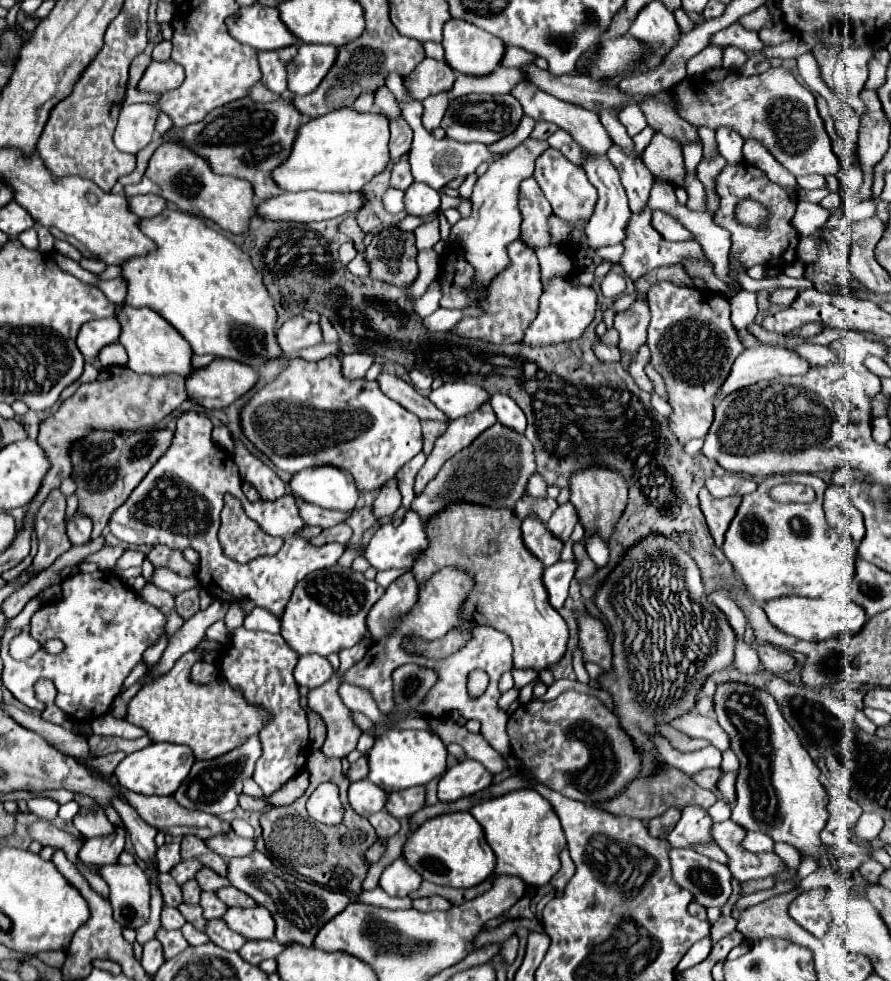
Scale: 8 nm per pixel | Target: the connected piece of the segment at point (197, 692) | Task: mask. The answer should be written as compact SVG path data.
M207 638L197 645L196 648L184 654L177 660L173 668L169 670L169 674L163 674L151 682L147 682L129 702L127 706L127 720L135 726L141 726L147 730L147 736L153 742L177 742L177 744L187 744L197 760L209 760L215 756L221 756L237 746L241 746L245 742L247 736L261 732L261 728L265 728L265 724L269 724L269 712L265 712L265 708L257 708L255 704L249 704L243 696L241 690L232 688L224 679L217 679L210 684L193 684L189 670L195 662L203 657L203 652L218 651L222 645L217 642L211 642Z

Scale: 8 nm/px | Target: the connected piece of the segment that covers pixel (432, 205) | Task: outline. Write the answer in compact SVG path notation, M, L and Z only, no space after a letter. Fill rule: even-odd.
M413 182L405 190L405 210L411 216L427 216L439 210L439 192L429 188L427 184Z

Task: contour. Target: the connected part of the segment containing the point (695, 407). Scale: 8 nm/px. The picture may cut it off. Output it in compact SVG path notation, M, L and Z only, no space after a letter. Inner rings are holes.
M669 280L653 284L647 294L651 308L651 324L647 346L651 350L649 364L663 376L673 416L669 428L681 440L705 438L713 422L715 400L721 384L727 380L735 358L745 350L733 322L731 306L723 294L699 288L681 288Z

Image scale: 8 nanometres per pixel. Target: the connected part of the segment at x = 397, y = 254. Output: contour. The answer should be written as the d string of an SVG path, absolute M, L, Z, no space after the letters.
M397 226L383 228L365 248L365 260L371 272L369 278L409 288L419 274L415 256L417 248L413 232L397 230Z

